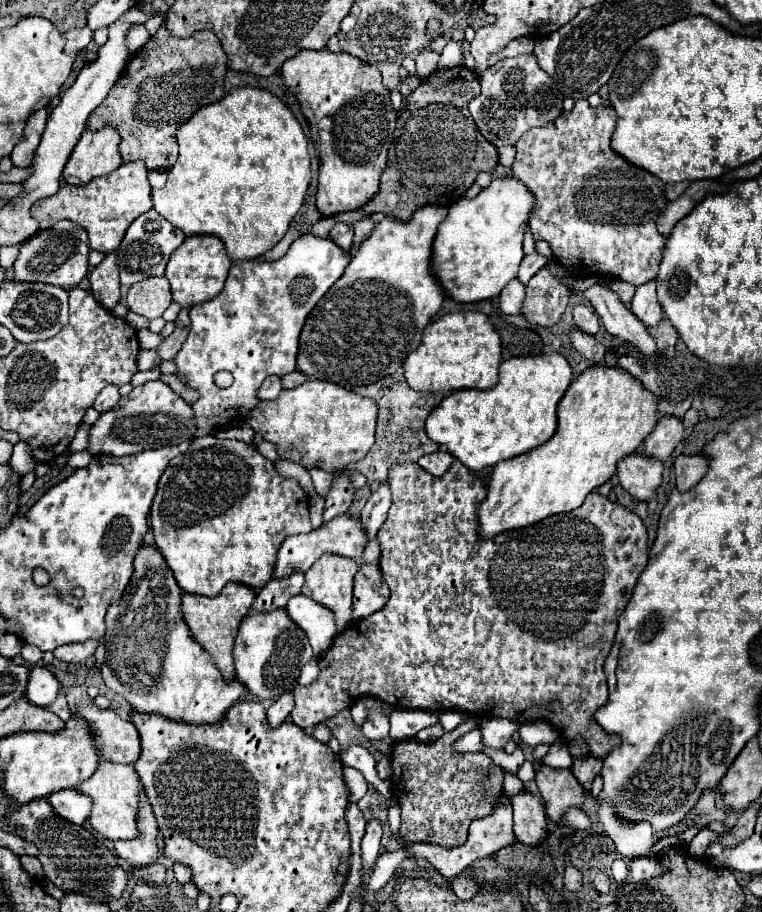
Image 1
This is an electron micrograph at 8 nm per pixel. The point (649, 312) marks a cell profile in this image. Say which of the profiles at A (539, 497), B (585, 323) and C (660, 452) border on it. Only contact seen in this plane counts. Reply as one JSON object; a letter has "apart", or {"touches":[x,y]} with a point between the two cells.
{"A":"apart","B":"apart","C":"apart"}

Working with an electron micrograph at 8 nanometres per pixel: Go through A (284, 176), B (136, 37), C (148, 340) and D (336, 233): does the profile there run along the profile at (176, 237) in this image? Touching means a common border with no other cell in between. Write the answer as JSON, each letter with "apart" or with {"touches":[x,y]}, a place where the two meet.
{"A":{"touches":[169,221]},"B":"apart","C":"apart","D":"apart"}

